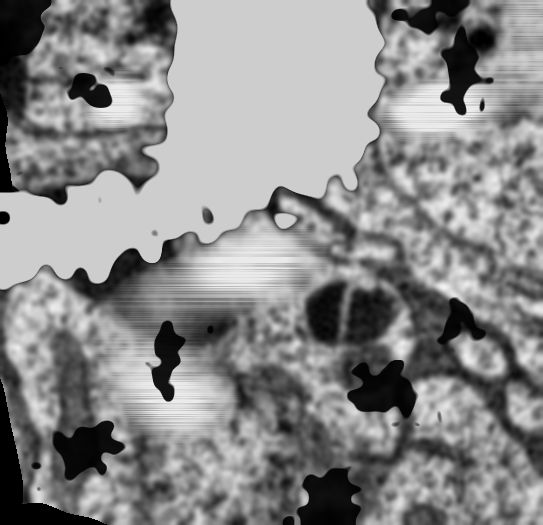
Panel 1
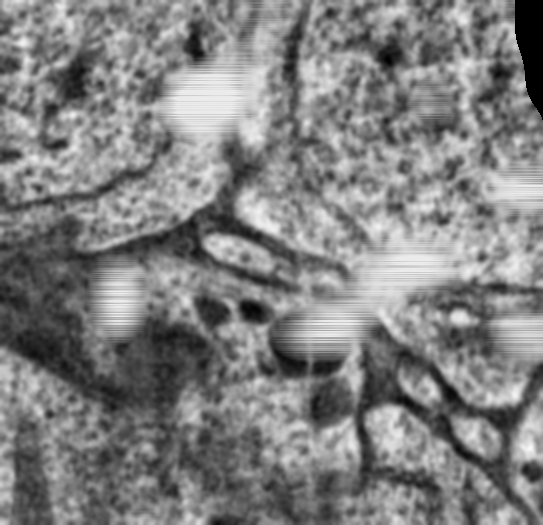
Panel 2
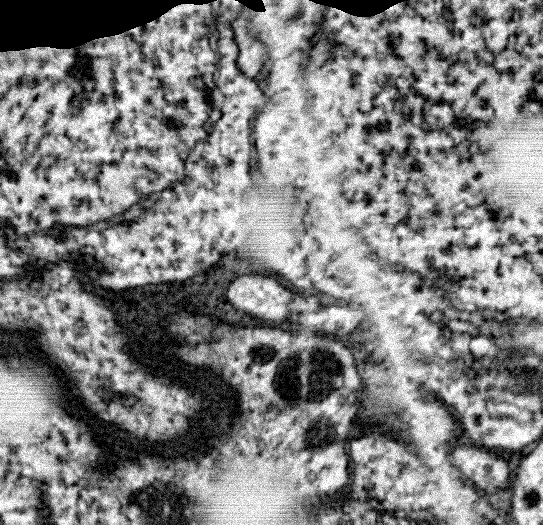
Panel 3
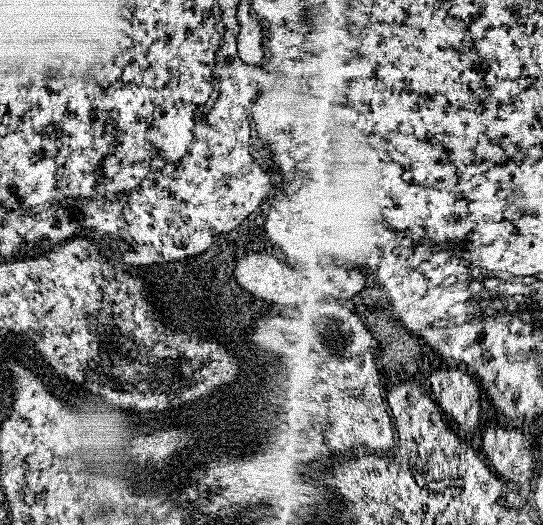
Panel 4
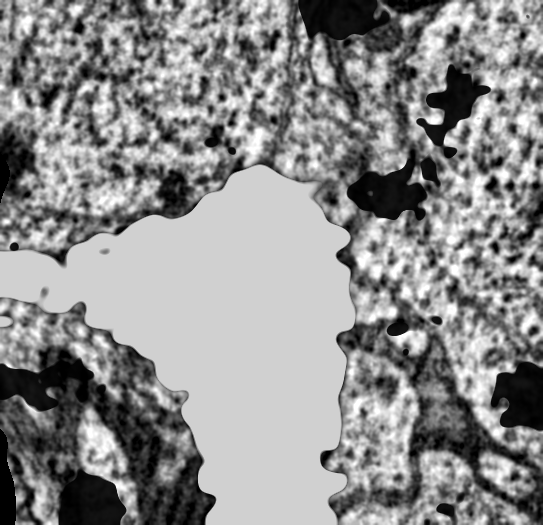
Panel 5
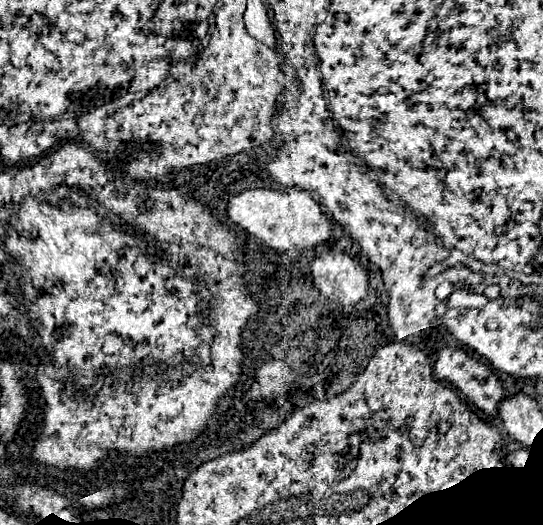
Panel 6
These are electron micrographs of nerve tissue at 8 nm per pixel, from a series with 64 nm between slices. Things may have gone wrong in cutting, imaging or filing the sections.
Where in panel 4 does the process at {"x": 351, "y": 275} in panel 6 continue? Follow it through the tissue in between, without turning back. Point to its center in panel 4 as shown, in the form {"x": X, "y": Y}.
{"x": 343, "y": 283}

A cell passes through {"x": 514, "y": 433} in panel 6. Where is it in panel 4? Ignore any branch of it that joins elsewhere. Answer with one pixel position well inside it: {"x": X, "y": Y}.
{"x": 512, "y": 457}

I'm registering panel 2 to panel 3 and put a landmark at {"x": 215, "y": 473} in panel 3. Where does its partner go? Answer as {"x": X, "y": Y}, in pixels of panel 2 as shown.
{"x": 205, "y": 429}

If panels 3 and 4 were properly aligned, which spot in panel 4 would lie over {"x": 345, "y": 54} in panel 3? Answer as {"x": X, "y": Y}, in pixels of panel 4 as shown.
{"x": 352, "y": 37}

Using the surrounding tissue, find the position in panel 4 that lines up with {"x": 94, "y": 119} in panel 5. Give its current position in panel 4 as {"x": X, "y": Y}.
{"x": 22, "y": 105}

